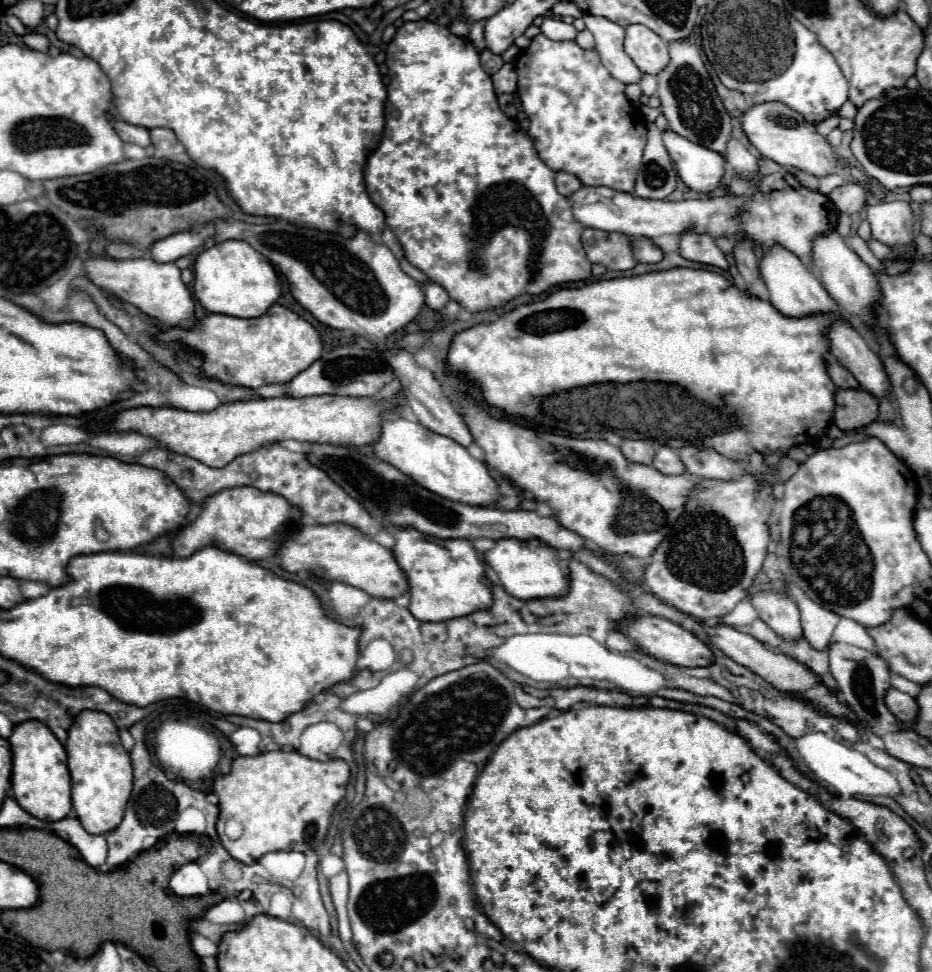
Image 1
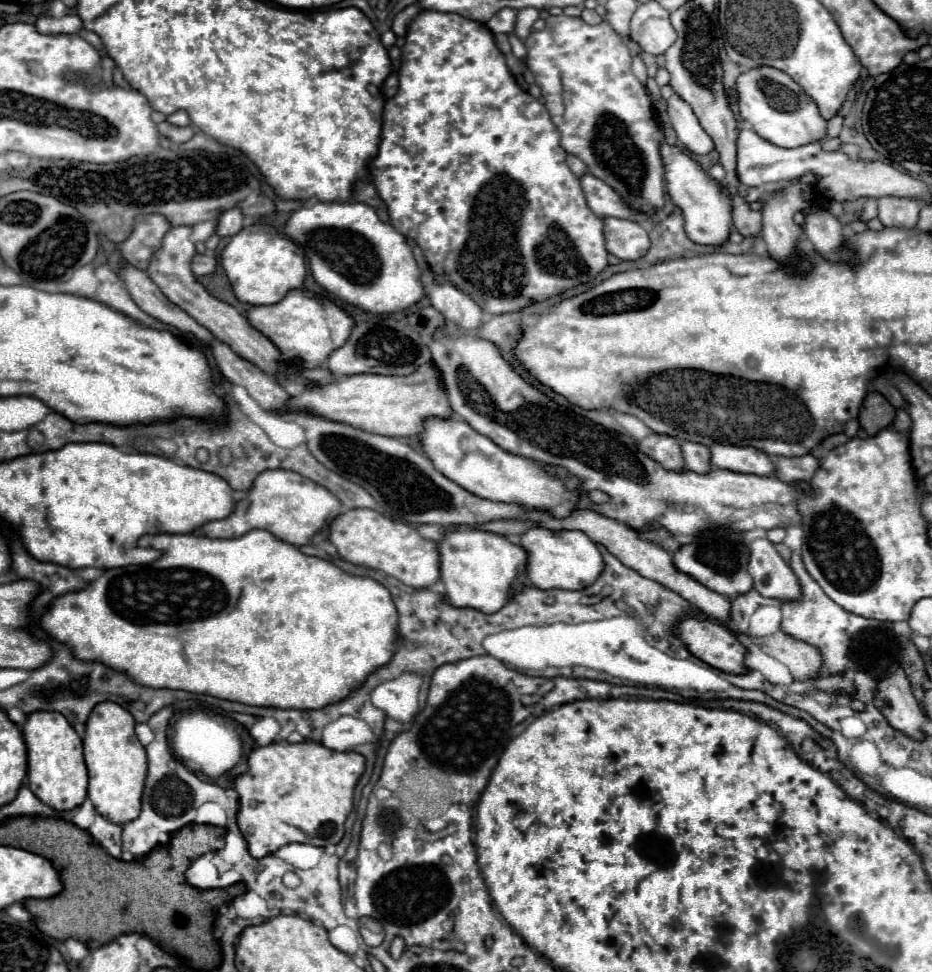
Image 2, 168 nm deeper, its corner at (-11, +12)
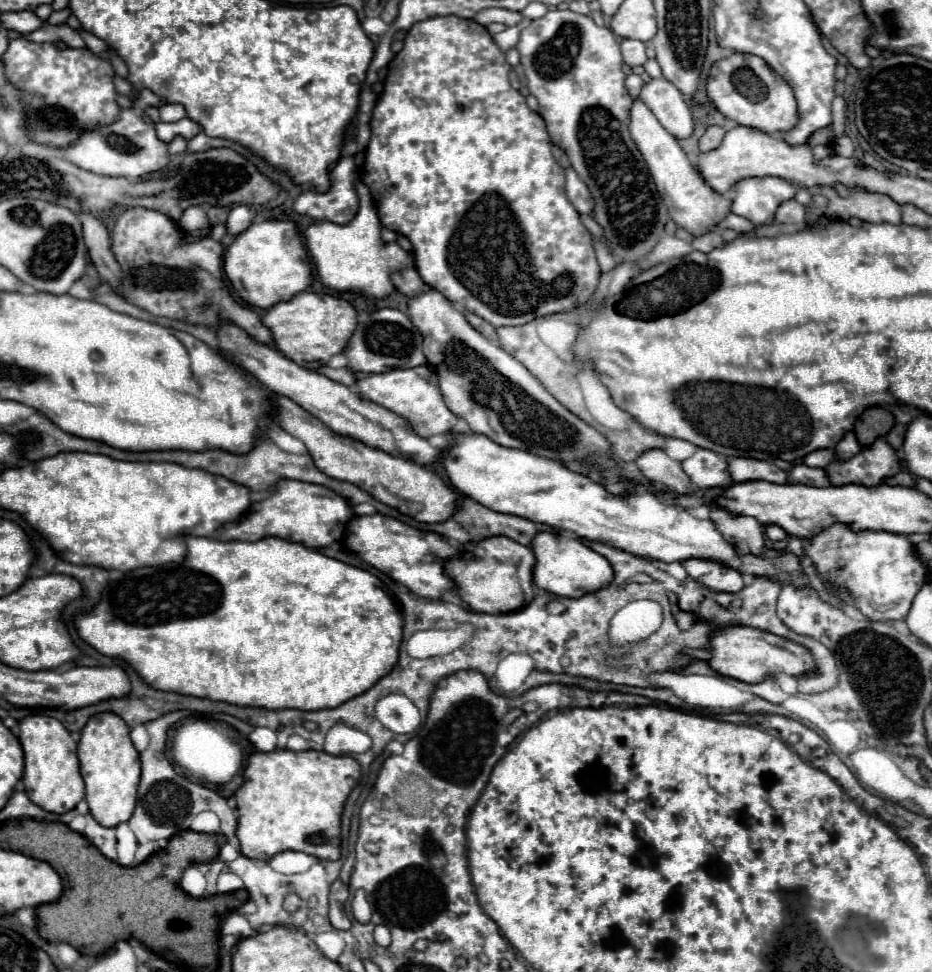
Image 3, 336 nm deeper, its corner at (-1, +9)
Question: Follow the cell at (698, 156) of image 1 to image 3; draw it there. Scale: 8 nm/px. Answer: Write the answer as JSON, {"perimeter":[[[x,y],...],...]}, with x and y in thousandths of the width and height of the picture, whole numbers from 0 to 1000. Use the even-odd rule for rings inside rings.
{"perimeter":[[[698,80],[690,86],[686,101],[705,119],[709,130],[724,142],[737,142],[744,136],[744,119],[735,99],[714,80]]]}

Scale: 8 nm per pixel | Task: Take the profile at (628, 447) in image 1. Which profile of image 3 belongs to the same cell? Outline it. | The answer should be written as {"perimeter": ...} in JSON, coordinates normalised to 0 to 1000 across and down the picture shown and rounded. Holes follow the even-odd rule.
{"perimeter":[[[694,463],[681,473],[681,477],[694,494],[709,498],[711,502],[718,502],[726,508],[744,506],[744,498],[739,490],[733,486],[731,475],[718,471],[711,463]]]}

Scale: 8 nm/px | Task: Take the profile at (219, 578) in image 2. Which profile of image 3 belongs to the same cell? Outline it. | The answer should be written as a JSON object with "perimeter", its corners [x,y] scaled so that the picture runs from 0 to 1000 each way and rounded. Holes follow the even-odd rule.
{"perimeter":[[[203,551],[201,553],[201,574],[196,580],[177,580],[171,584],[149,584],[143,588],[136,588],[132,597],[121,599],[113,605],[108,619],[93,632],[85,632],[80,636],[80,646],[85,654],[104,667],[108,673],[119,677],[132,677],[136,679],[151,698],[177,712],[189,712],[200,716],[211,718],[224,718],[224,720],[237,720],[254,726],[276,726],[276,728],[289,728],[289,730],[302,730],[302,728],[319,728],[319,730],[347,730],[347,728],[359,728],[366,722],[372,722],[374,718],[381,718],[383,714],[389,714],[400,706],[405,700],[409,700],[428,677],[428,665],[432,656],[432,634],[424,619],[424,615],[413,609],[409,603],[411,599],[383,582],[374,582],[366,576],[353,574],[332,562],[306,558],[302,553],[282,553],[278,558],[235,558],[229,553],[214,553]]]}

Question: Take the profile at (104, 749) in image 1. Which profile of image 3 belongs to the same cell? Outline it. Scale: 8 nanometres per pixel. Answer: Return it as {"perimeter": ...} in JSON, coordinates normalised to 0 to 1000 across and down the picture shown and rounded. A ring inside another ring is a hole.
{"perimeter":[[[119,733],[100,737],[87,751],[83,776],[87,784],[87,798],[93,809],[91,823],[95,825],[100,842],[108,850],[126,850],[130,846],[136,846],[147,825],[147,809],[151,798],[149,774],[138,759],[138,747]]]}

